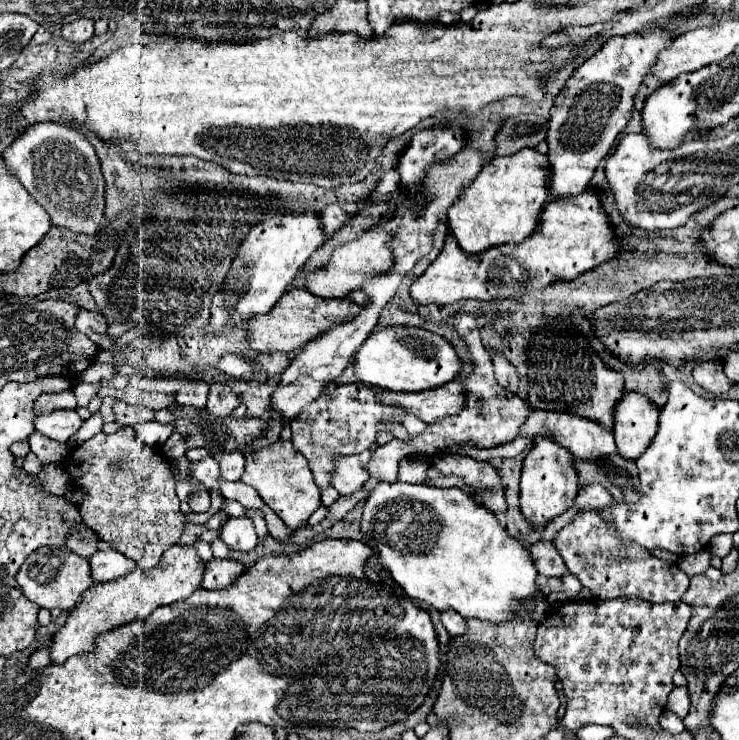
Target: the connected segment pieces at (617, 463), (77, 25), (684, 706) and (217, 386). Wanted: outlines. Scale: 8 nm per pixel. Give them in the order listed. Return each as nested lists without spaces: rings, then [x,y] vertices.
[[[621,454],[605,456],[599,460],[577,460],[573,458],[579,486],[601,484],[611,492],[613,498],[623,502],[635,502],[639,498],[637,466],[625,460]]]
[[[81,18],[79,22],[69,22],[61,30],[61,36],[65,40],[71,40],[75,44],[81,44],[81,42],[85,42],[85,40],[89,40],[93,36],[93,20]]]
[[[677,686],[673,688],[673,692],[669,694],[669,702],[667,702],[667,710],[675,712],[681,720],[687,716],[689,712],[689,690],[685,686]]]
[[[211,382],[207,410],[211,414],[231,414],[241,404],[241,398],[235,394],[235,390],[229,386],[229,382]]]

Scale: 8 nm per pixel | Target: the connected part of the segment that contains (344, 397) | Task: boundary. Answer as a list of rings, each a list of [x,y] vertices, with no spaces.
[[[363,382],[339,384],[331,394],[323,394],[307,408],[291,420],[293,430],[293,446],[309,460],[309,468],[315,476],[315,484],[319,488],[329,486],[333,456],[337,454],[359,454],[367,450],[377,440],[377,424],[383,420],[401,422],[405,412],[399,408],[387,408],[375,402],[373,392]]]

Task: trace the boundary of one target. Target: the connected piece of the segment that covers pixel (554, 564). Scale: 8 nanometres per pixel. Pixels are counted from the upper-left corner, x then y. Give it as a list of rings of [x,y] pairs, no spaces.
[[[539,540],[535,544],[531,544],[531,548],[527,548],[529,554],[531,554],[531,560],[537,568],[537,572],[545,578],[549,576],[565,576],[567,574],[567,566],[565,562],[561,560],[561,554],[557,552],[557,548],[553,548],[551,542],[545,542],[545,540]]]

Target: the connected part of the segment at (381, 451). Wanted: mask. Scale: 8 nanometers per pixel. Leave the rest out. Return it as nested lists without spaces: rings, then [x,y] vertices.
[[[455,314],[451,318],[449,324],[459,338],[465,340],[465,346],[471,354],[471,362],[473,362],[473,372],[466,378],[462,379],[465,388],[466,404],[461,408],[461,412],[457,416],[447,416],[445,420],[437,420],[437,424],[427,424],[427,430],[411,440],[397,440],[393,438],[389,444],[379,446],[373,456],[371,462],[367,464],[369,468],[369,476],[383,480],[383,482],[397,482],[397,474],[399,474],[399,462],[403,458],[409,456],[437,456],[437,454],[457,454],[455,448],[463,446],[463,444],[471,444],[475,448],[495,448],[507,442],[513,442],[515,438],[519,438],[521,426],[525,424],[527,416],[529,416],[529,404],[521,398],[521,396],[509,396],[509,392],[505,392],[505,388],[501,388],[493,376],[493,366],[491,366],[491,358],[481,342],[481,334],[477,328],[477,322],[473,320],[473,316],[469,314]]]

